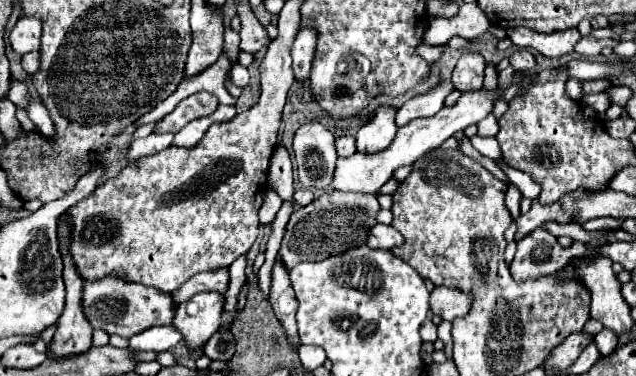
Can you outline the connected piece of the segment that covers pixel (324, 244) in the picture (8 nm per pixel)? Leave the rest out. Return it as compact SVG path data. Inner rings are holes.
M341 191L323 193L307 207L293 211L281 241L279 261L285 265L285 269L291 269L301 261L323 261L331 255L367 243L367 231L377 223L375 215L379 209L381 207L377 203L377 195L359 195Z

